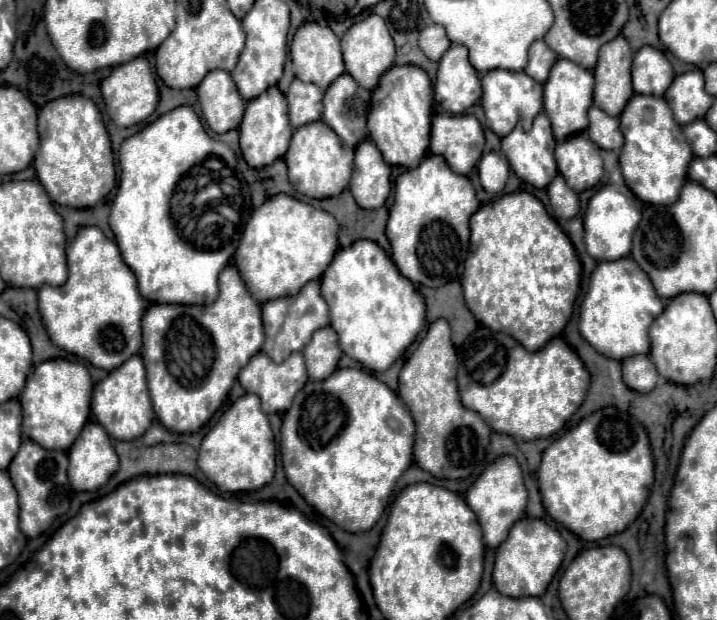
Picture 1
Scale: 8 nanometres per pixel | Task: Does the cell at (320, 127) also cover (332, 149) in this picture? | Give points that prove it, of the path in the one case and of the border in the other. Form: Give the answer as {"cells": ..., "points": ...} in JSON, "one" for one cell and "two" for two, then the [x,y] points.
{"cells":"one","points":[[333,148]]}

